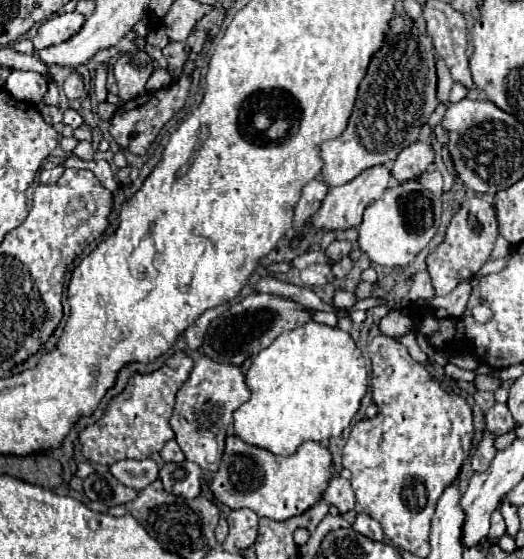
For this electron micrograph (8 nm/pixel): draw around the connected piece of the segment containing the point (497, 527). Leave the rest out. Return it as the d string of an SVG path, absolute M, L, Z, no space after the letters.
M496 509L496 511L492 513L492 527L490 527L488 537L502 537L504 533L506 533L506 525L504 525L504 521L502 521L500 511Z

